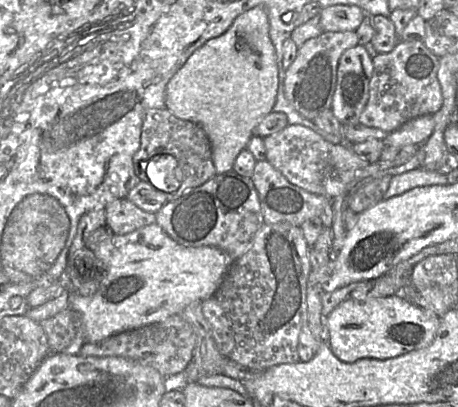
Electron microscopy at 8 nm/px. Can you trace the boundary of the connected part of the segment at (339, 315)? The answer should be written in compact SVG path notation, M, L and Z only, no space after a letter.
M396 294L356 301L350 297L326 317L326 341L343 362L362 358L385 360L429 346L435 338L440 315L423 310Z

